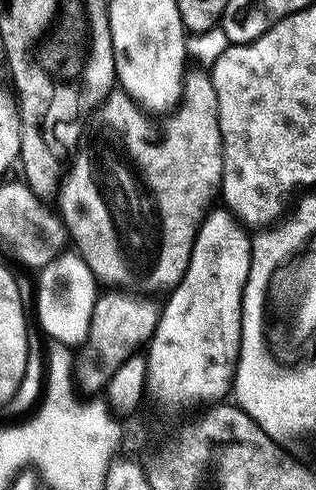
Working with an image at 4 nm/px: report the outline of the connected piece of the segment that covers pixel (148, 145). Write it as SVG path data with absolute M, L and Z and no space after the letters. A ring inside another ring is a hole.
M187 69L182 83L181 102L161 120L143 110L133 98L126 95L125 90L115 88L111 90L110 94L114 98L114 162L90 162L90 166L114 166L114 170L94 170L94 174L106 174L106 178L86 178L86 182L70 182L70 178L67 178L63 173L56 193L56 200L58 200L56 210L66 226L66 233L73 249L85 260L99 283L110 288L121 288L126 292L141 292L146 296L153 295L155 293L153 290L169 292L177 286L178 281L184 276L184 272L188 268L188 260L192 256L192 248L196 244L196 232L211 209L212 203L210 201L213 198L217 199L220 194L222 141L220 140L220 112L216 104L216 88L212 88L212 80L205 69Z

